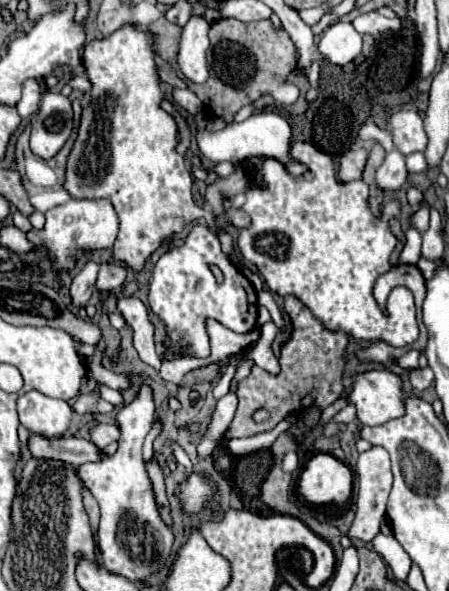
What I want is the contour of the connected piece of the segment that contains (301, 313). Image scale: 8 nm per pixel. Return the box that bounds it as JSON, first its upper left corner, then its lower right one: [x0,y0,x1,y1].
[225,296,347,438]

